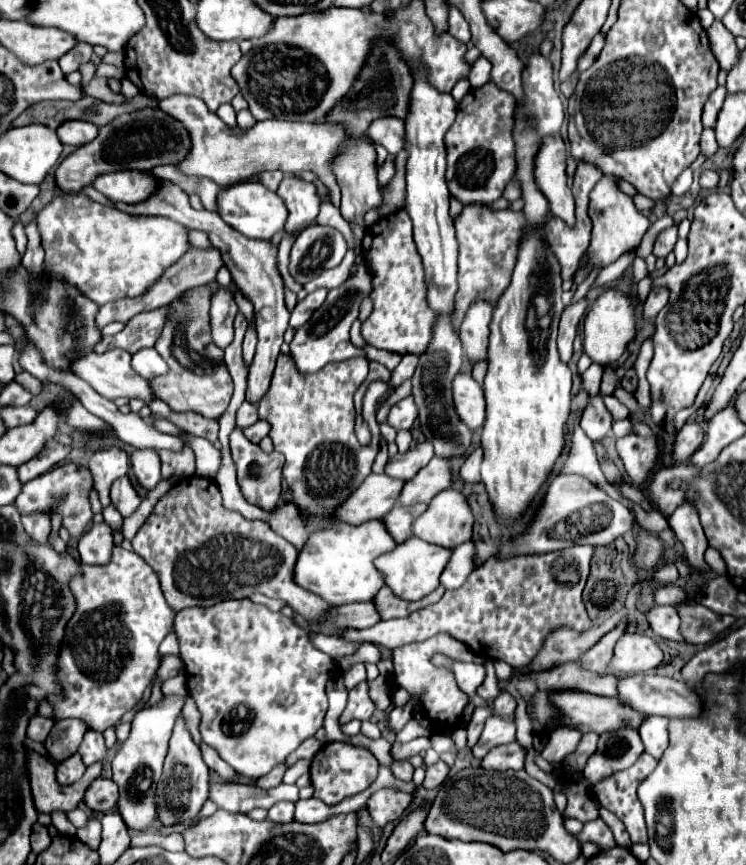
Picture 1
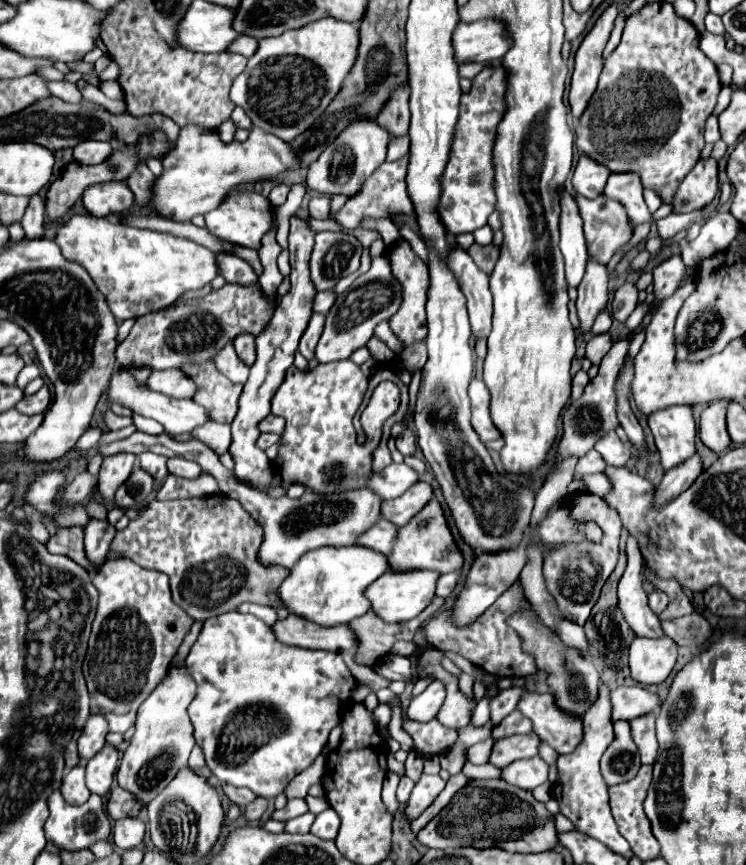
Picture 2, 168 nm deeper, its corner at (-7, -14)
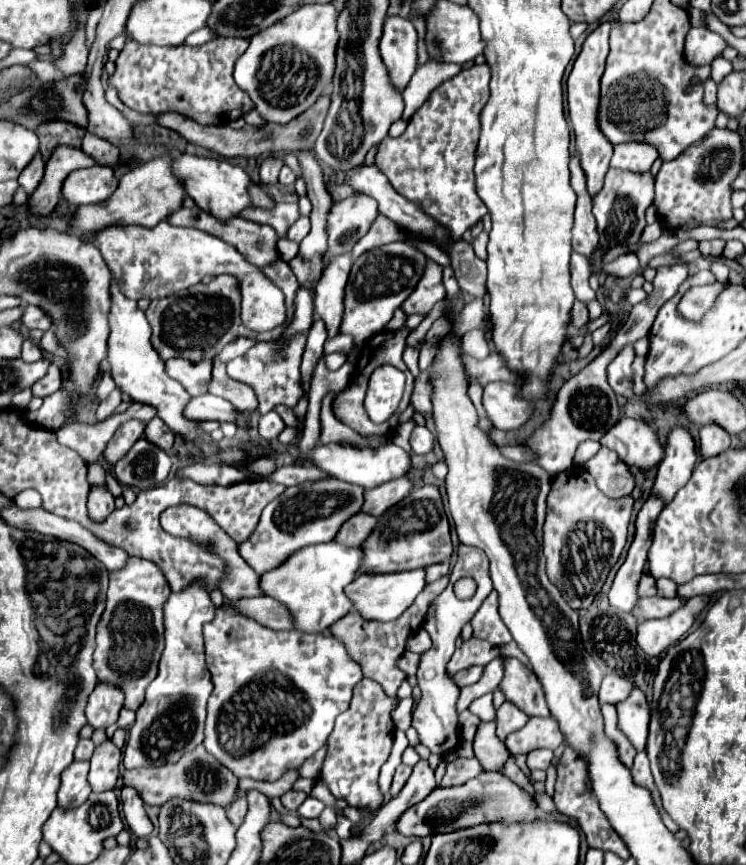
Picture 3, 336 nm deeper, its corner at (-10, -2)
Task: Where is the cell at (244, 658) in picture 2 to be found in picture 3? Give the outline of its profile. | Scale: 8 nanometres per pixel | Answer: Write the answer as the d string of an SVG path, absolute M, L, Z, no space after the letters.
M219 607L205 631L207 669L213 675L213 693L207 705L205 749L225 767L235 771L239 779L251 777L261 781L277 781L285 771L297 769L305 759L315 755L333 731L337 715L349 709L351 689L363 677L359 665L349 659L343 643L325 635L303 635L301 631L273 631L243 619L227 607Z

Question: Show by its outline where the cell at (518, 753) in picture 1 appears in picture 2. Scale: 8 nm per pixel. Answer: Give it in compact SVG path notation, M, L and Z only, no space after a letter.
M540 757L520 759L502 769L502 779L522 789L534 789L542 785L546 777L548 777L548 763L542 761Z

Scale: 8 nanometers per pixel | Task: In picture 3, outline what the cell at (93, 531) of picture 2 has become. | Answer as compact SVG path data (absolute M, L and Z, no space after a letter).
M95 485L95 487L89 491L87 509L89 509L91 519L95 519L95 521L105 519L105 517L115 509L115 505L113 505L113 495L111 495L111 491L107 489L107 485Z

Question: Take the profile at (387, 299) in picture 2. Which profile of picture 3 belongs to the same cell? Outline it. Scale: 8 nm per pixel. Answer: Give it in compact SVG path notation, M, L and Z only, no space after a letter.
M393 241L383 247L371 249L355 259L349 283L345 287L345 315L341 323L341 333L351 335L355 345L361 347L367 339L385 329L391 321L393 311L411 295L417 281L423 275L429 257L419 251L413 243Z

